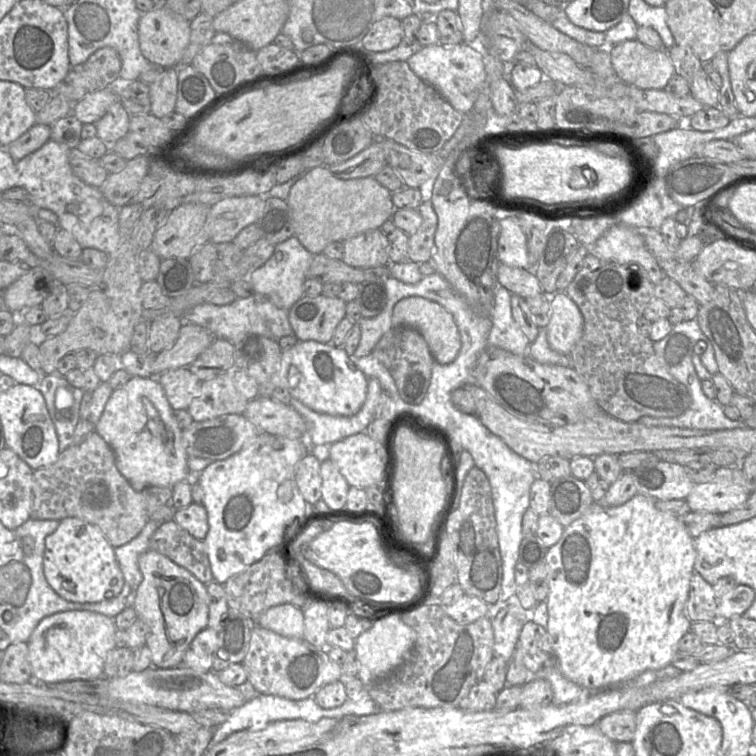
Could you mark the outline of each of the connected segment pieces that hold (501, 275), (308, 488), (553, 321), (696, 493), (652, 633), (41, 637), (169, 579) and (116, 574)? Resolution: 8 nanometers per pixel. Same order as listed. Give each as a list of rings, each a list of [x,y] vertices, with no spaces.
[[[500,263],[497,269],[497,282],[512,294],[523,298],[535,297],[543,292],[532,269],[510,267]]]
[[[307,454],[297,465],[296,482],[304,499],[315,504],[322,499],[321,461]]]
[[[565,291],[550,296],[551,317],[545,327],[550,348],[569,356],[583,334],[584,319],[576,303]]]
[[[723,466],[710,481],[695,484],[685,500],[691,511],[722,514],[742,507],[750,494],[742,469]]]
[[[636,494],[633,498],[616,507],[604,507],[593,503],[579,519],[566,526],[560,540],[548,549],[545,562],[549,573],[549,595],[547,598],[549,619],[546,630],[553,649],[553,659],[570,681],[587,688],[597,689],[627,681],[647,670],[660,670],[670,665],[678,652],[680,639],[690,631],[692,622],[686,615],[690,579],[694,572],[696,550],[694,538],[678,517],[656,508],[651,497]]]
[[[64,611],[45,617],[27,642],[32,679],[43,684],[56,684],[102,677],[107,655],[116,647],[116,630],[113,618],[96,612]]]
[[[151,549],[139,556],[138,565],[143,580],[138,587],[133,607],[137,617],[149,627],[149,636],[145,645],[151,651],[152,666],[160,669],[180,666],[194,637],[208,627],[206,584],[187,569]]]
[[[70,517],[60,521],[58,528],[45,538],[43,571],[47,583],[63,599],[80,604],[98,603],[118,596],[124,585],[123,573],[114,549],[101,529],[79,518]]]

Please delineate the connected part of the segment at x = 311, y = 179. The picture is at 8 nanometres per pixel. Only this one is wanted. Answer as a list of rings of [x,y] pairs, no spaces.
[[[328,167],[308,170],[292,187],[287,198],[294,236],[313,255],[335,241],[346,241],[365,231],[380,229],[395,212],[392,192],[374,177],[340,179]]]

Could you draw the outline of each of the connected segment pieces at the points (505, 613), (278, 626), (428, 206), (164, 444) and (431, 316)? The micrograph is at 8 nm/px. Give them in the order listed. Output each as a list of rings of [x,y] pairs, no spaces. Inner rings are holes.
[[[514,594],[497,614],[485,616],[491,618],[494,629],[494,657],[511,660],[528,613]]]
[[[293,604],[273,606],[252,621],[253,626],[259,625],[285,637],[304,639],[303,611]]]
[[[432,201],[422,202],[418,207],[418,211],[422,216],[422,224],[417,231],[409,235],[409,248],[408,248],[408,260],[422,264],[430,262],[434,252],[434,237],[438,227],[438,217],[436,211],[432,205]]]
[[[132,376],[124,386],[113,390],[95,425],[95,431],[112,448],[117,469],[136,491],[155,486],[173,487],[176,483],[194,476],[188,469],[188,455],[183,445],[182,429],[174,412],[156,377]]]
[[[410,296],[400,300],[394,307],[392,327],[411,327],[418,330],[437,363],[449,364],[459,354],[461,338],[454,318],[443,306],[434,301],[420,296]]]

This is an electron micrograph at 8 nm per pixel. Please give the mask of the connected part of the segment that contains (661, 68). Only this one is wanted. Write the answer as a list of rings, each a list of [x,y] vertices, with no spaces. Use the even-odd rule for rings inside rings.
[[[638,40],[609,48],[613,69],[626,84],[641,89],[664,90],[676,74],[668,51],[652,49]]]

